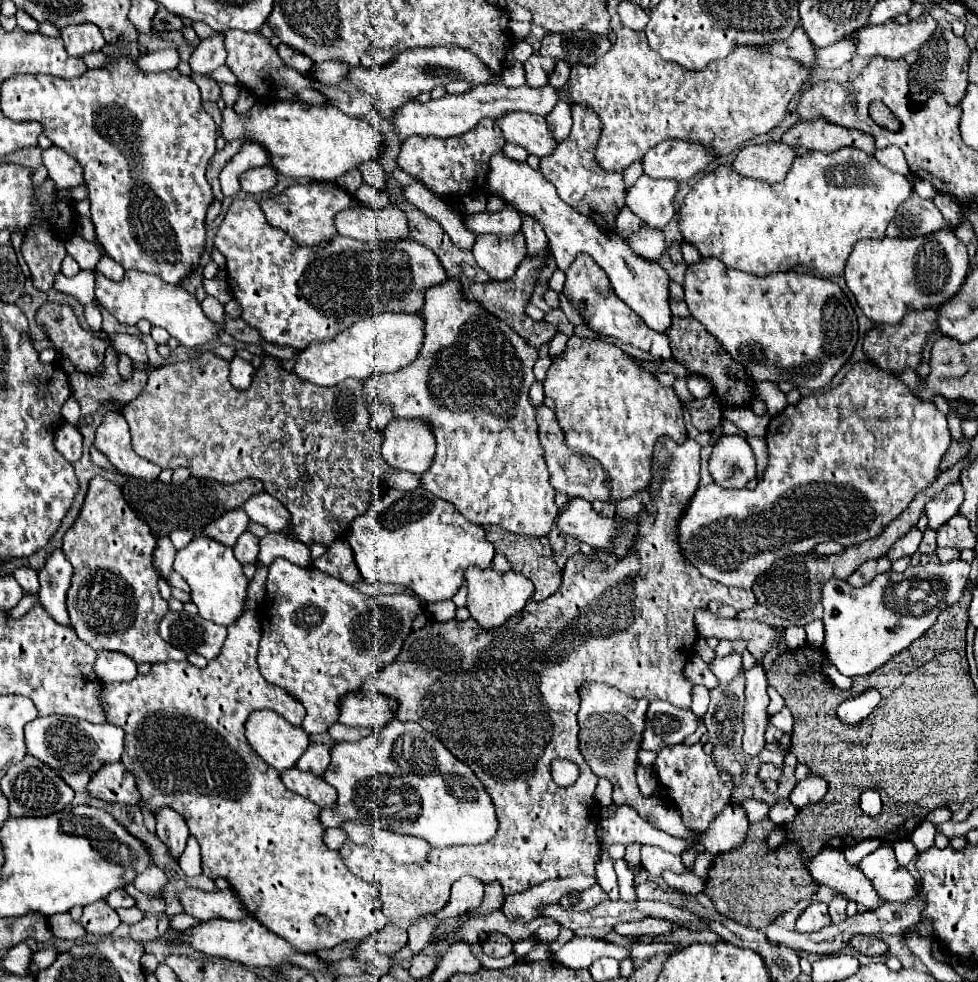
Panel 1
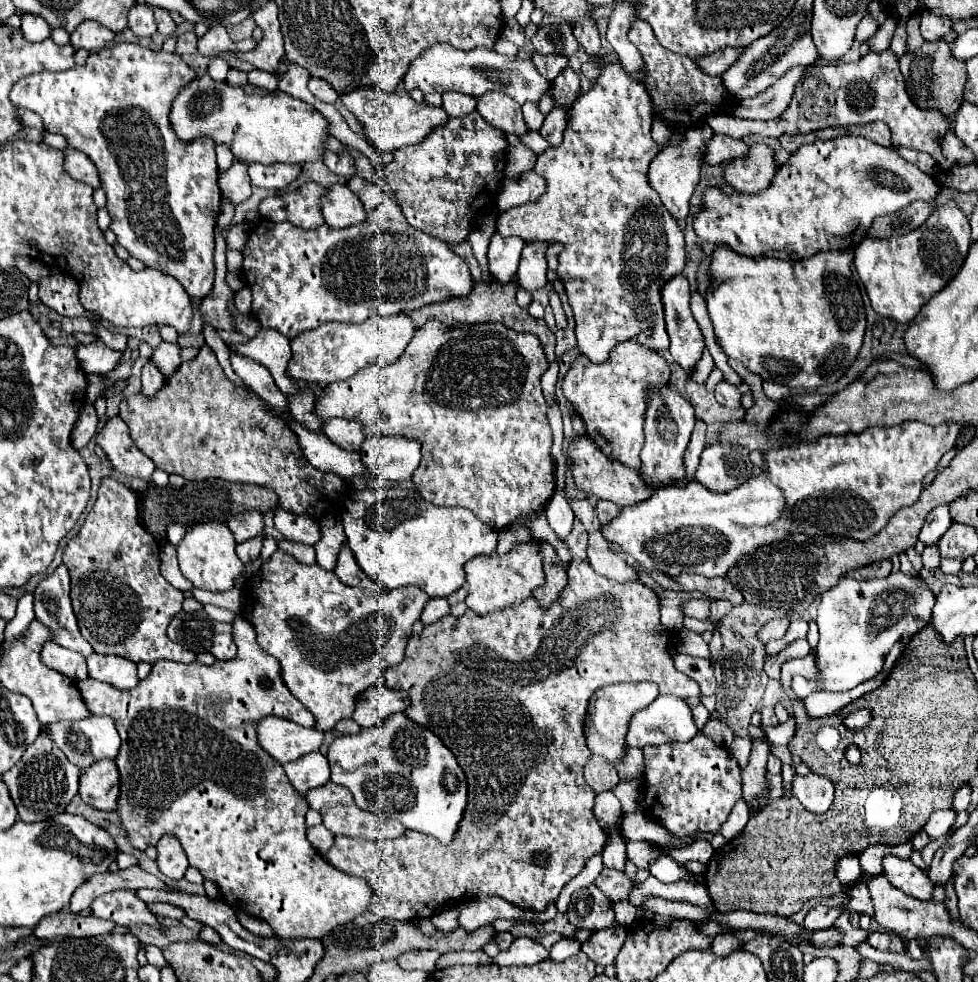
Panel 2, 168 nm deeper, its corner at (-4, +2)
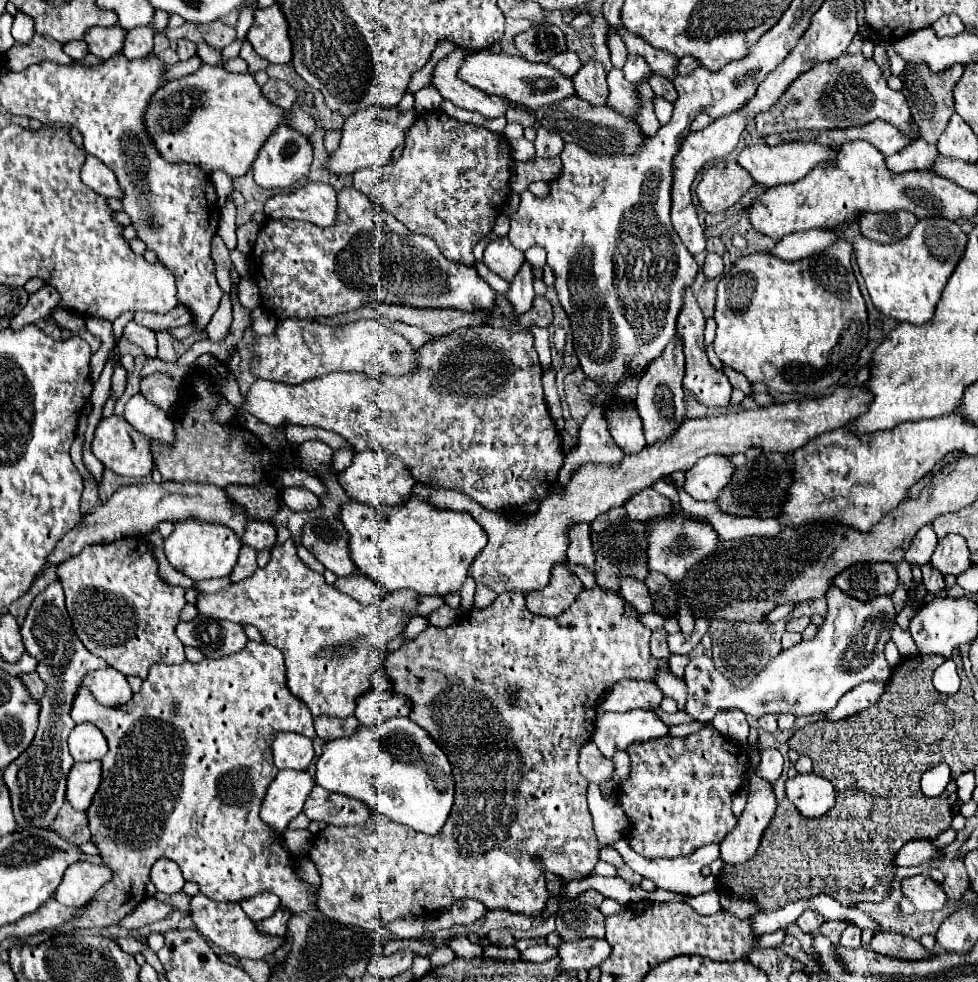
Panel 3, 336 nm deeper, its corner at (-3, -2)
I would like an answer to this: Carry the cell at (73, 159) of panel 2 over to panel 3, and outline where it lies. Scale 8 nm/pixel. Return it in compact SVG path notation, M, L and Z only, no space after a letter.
M86 155L86 161L82 165L82 181L94 189L102 197L120 197L120 185L114 177L114 173L98 159L92 155Z

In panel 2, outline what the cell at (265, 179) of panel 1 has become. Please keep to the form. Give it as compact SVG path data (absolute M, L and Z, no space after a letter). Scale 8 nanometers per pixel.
M253 163L249 165L249 177L251 185L263 187L263 189L283 189L291 181L295 181L301 173L301 165L285 165L285 163L273 163L273 165L261 165Z

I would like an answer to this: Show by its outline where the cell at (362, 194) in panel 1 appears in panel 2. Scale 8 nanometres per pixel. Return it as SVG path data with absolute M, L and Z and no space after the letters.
M351 177L347 187L359 197L369 215L361 225L345 229L331 229L327 225L319 225L317 229L301 229L287 221L273 223L261 219L249 231L249 241L243 247L243 277L253 293L253 315L263 327L277 329L287 339L297 337L305 329L315 329L325 321L361 323L371 315L397 315L431 303L447 301L449 297L467 297L469 289L473 289L467 263L455 255L447 243L413 229L405 221L399 205L385 195L379 185L361 177Z

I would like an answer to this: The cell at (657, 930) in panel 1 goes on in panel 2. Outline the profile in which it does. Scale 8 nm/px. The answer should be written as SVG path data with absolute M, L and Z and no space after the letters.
M617 923L609 929L599 929L591 933L589 939L581 943L581 951L599 965L611 965L615 963L615 957L621 951L623 941L625 941L625 927Z

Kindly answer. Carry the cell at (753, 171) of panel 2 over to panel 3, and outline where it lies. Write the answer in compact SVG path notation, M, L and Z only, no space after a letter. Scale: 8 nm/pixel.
M724 159L710 165L696 189L700 207L708 213L722 213L732 207L756 181L736 161Z

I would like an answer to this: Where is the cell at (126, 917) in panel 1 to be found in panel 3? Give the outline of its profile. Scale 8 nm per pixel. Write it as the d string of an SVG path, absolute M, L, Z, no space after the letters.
M198 893L196 897L192 897L190 901L190 917L196 925L196 929L206 937L210 939L214 945L218 945L220 949L224 949L226 953L230 955L236 955L236 957L248 957L248 959L264 959L266 955L274 953L282 943L284 939L278 939L278 937L264 937L256 931L256 925L246 917L246 913L242 911L240 905L228 905L228 903L218 903L218 901L212 901L208 897L204 897L202 893Z

